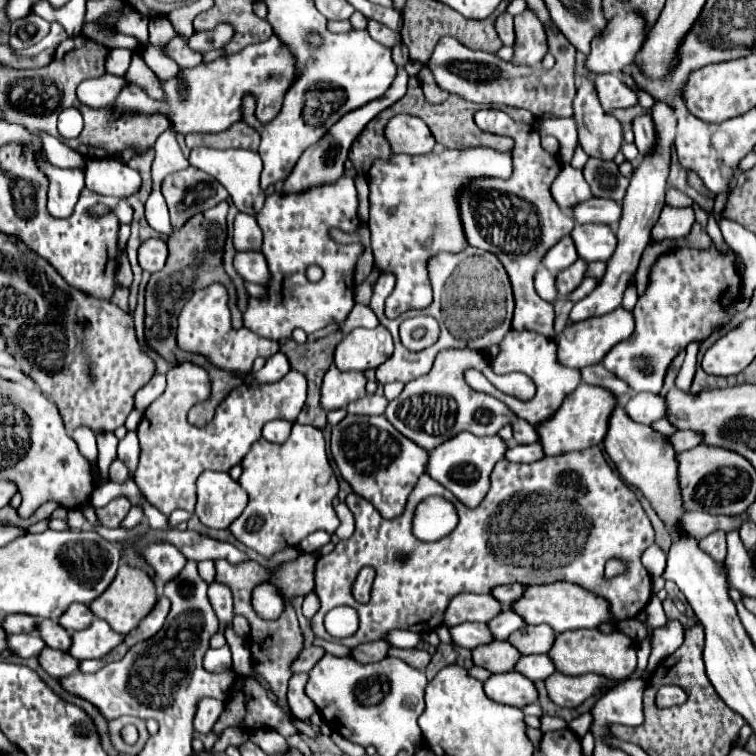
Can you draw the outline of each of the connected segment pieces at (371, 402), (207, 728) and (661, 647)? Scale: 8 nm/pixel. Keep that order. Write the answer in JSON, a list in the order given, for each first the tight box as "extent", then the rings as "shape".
[{"extent":[348,394,388,416],"shape":[[[372,394],[372,396],[364,396],[356,402],[350,402],[348,404],[348,414],[366,414],[366,416],[372,416],[372,414],[382,414],[386,410],[386,404],[388,400],[380,394]]]},{"extent":[194,698,224,734],"shape":[[[202,698],[198,704],[196,718],[194,718],[194,730],[200,734],[210,734],[212,726],[218,722],[222,710],[224,710],[224,704],[220,704],[220,700]]]},{"extent":[646,620,684,674],"shape":[[[672,620],[665,627],[654,628],[650,638],[652,650],[646,670],[652,674],[664,658],[668,658],[676,648],[680,648],[680,642],[684,642],[684,627],[679,621]]]}]

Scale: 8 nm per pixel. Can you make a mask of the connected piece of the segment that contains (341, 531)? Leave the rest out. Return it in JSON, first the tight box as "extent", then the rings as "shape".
{"extent":[334,502,354,538],"shape":[[[340,502],[336,506],[336,514],[340,518],[340,526],[338,526],[338,530],[334,534],[338,538],[350,538],[352,532],[354,532],[354,516],[352,516],[352,512],[348,510],[348,506],[344,502]]]}

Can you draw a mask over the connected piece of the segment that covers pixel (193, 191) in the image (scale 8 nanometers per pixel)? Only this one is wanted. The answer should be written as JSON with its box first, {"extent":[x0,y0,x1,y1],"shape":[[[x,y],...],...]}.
{"extent":[162,166,228,228],"shape":[[[192,166],[166,176],[162,182],[162,194],[170,210],[170,220],[176,228],[194,214],[228,198],[228,192],[220,182]]]}

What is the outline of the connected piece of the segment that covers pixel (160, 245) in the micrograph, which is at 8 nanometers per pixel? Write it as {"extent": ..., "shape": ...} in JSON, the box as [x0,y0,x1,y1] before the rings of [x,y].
{"extent":[138,238,168,274],"shape":[[[150,238],[150,240],[142,242],[142,246],[138,250],[138,262],[140,262],[142,270],[146,270],[150,274],[158,272],[164,266],[166,256],[168,256],[166,242],[156,240],[156,238]]]}

